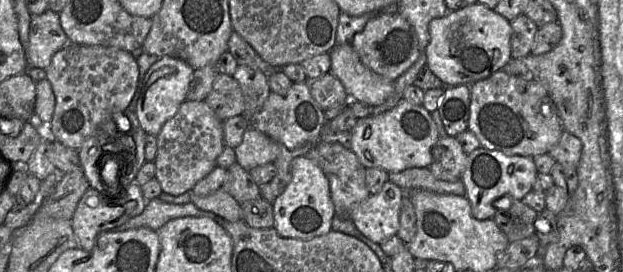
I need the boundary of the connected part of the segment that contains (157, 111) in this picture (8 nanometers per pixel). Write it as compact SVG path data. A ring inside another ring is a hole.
M170 56L159 57L158 61L148 69L135 111L147 135L156 136L164 123L177 113L180 105L186 100L193 73L194 69L189 64Z

